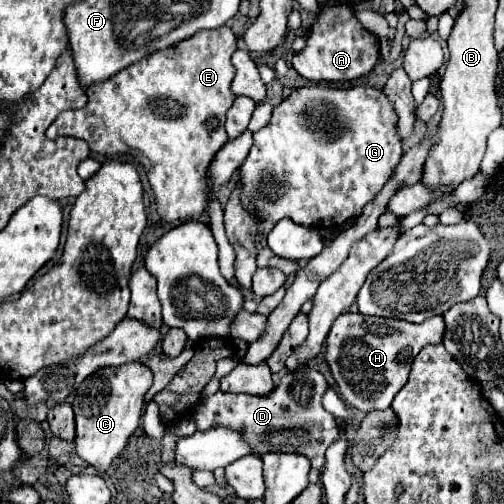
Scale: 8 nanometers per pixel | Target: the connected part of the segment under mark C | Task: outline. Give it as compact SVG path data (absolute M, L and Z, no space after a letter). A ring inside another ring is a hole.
M124 363L120 367L102 367L80 383L72 409L76 415L76 453L92 467L106 471L108 465L124 449L128 437L136 431L144 395L152 385L152 371L142 363Z

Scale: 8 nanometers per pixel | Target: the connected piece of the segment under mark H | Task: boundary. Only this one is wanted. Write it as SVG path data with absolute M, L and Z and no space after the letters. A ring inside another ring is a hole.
M342 313L326 339L324 361L330 367L334 381L344 401L368 413L372 409L388 409L394 395L406 385L410 363L428 343L440 343L444 335L444 319L432 317L426 323L408 323L398 319L372 317L362 313Z

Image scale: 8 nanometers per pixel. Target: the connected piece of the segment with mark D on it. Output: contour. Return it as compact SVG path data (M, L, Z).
M310 367L288 371L268 395L234 395L218 391L208 399L198 401L194 407L194 423L198 431L212 427L236 429L256 455L264 453L300 453L312 461L314 469L324 463L324 451L336 441L336 419L324 411L322 395L328 389L326 379Z

